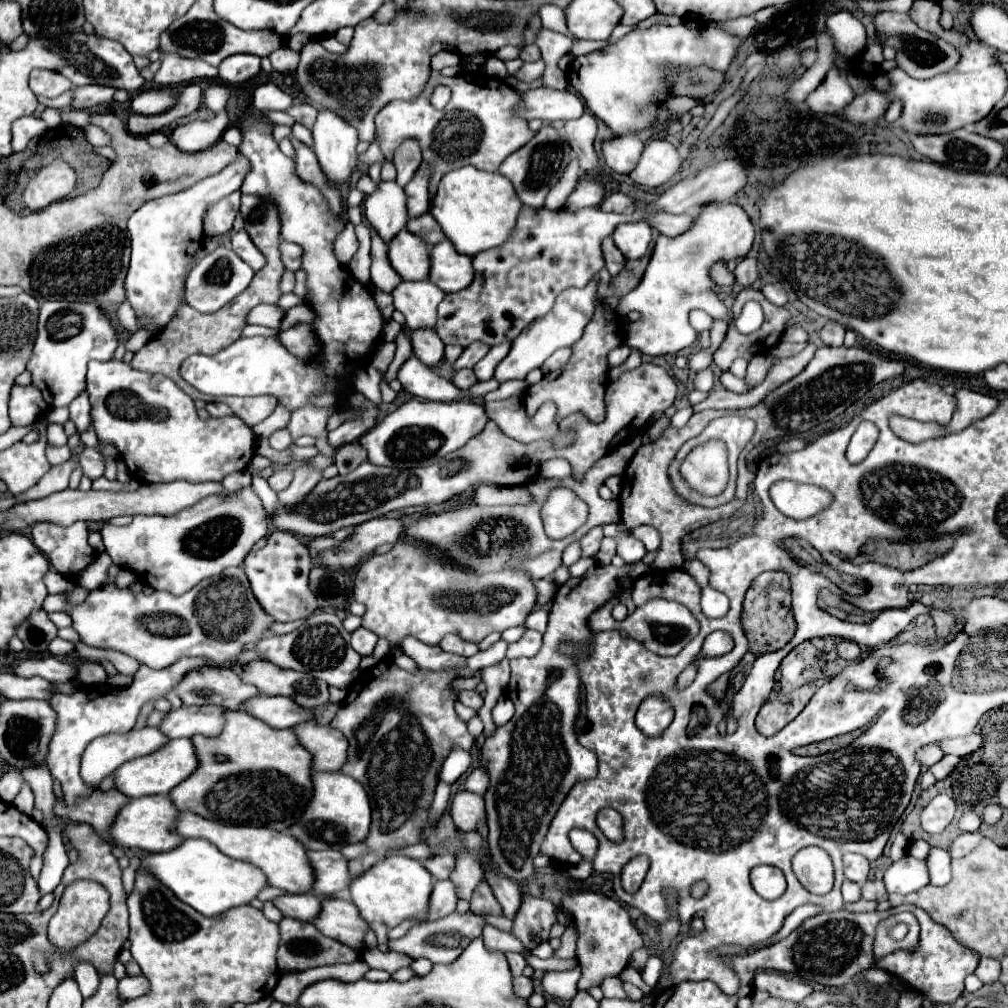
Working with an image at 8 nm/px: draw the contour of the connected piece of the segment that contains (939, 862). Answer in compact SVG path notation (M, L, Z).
M931 848L927 856L927 870L929 870L929 880L933 886L945 886L951 878L951 858L949 852L943 848Z

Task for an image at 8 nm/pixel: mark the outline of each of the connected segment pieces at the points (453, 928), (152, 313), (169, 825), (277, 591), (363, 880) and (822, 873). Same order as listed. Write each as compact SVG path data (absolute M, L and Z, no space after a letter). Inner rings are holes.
M453 912L447 918L441 918L439 922L417 924L403 938L391 940L389 948L397 950L397 952L403 952L403 954L407 954L411 958L429 958L433 964L451 964L451 962L455 962L461 956L461 952L471 944L471 940L481 936L483 924L485 924L483 918L479 918L473 912L465 912L465 914Z
M239 154L237 160L231 162L219 174L209 176L183 192L151 200L129 218L131 266L125 278L125 290L127 300L131 302L137 316L151 318L151 324L155 328L165 328L169 318L175 314L177 306L183 302L185 270L201 246L201 222L207 206L239 190L249 168L249 160L245 160L245 156Z
M141 796L131 798L115 816L109 832L117 846L123 848L137 848L145 852L165 852L173 850L181 836L173 830L173 818L177 818L177 808L167 796Z
M273 530L267 536L267 544L259 550L251 550L243 560L245 574L251 582L251 590L255 598L261 602L267 614L271 614L277 622L293 622L299 618L309 618L317 610L317 598L309 590L307 576L311 566L311 558L307 546L303 546L291 532Z
M395 854L389 858L383 858L363 874L351 880L349 894L353 904L359 908L361 918L373 926L379 945L387 945L389 938L387 932L395 928L405 918L425 918L429 894L433 888L431 874L421 866L419 860Z
M817 846L801 848L793 856L793 872L797 880L813 894L827 894L833 886L831 858Z

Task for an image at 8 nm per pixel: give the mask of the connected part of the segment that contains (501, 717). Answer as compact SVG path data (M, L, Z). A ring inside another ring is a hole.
M501 696L501 702L493 708L493 722L497 726L503 726L511 720L513 716L513 702L507 696Z

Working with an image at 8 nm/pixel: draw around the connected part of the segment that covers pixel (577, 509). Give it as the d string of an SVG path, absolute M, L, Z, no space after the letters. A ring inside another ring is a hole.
M557 488L549 494L541 510L545 534L549 538L565 538L573 534L587 518L587 506L571 490Z

